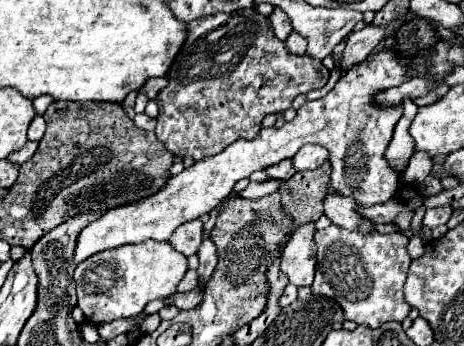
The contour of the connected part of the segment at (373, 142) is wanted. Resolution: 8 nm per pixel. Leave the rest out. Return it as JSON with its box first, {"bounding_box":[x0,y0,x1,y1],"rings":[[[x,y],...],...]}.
{"bounding_box":[74,48,412,264],"rings":[[[392,48],[370,54],[366,62],[348,70],[348,74],[342,76],[324,98],[304,102],[292,122],[286,122],[282,128],[262,128],[252,140],[236,140],[224,152],[198,160],[190,168],[172,176],[158,194],[134,204],[112,208],[98,220],[90,222],[78,236],[74,264],[80,264],[88,256],[108,248],[138,244],[148,238],[158,242],[168,240],[180,224],[218,206],[232,192],[238,180],[248,178],[252,172],[264,170],[270,164],[293,158],[300,146],[306,144],[322,144],[328,148],[332,162],[332,188],[340,196],[350,196],[364,208],[394,198],[398,192],[398,174],[384,160],[384,152],[390,144],[394,124],[402,116],[402,108],[376,108],[372,104],[372,94],[402,84],[410,74],[412,72],[406,70],[406,64],[398,60]]]}

